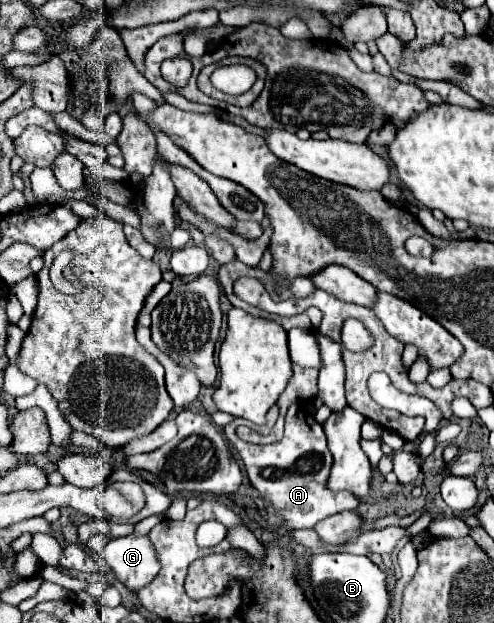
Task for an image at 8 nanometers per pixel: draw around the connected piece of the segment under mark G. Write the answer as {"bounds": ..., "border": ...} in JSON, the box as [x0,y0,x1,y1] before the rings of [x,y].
{"bounds":[104,535,158,589],"border":[[[148,535],[108,541],[104,547],[104,561],[128,589],[146,587],[154,575],[158,575],[158,559]]]}

